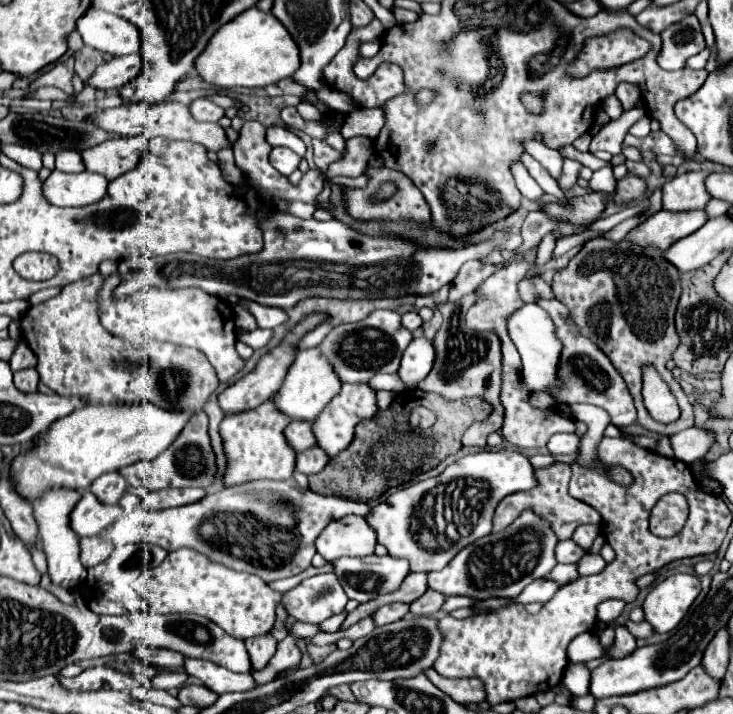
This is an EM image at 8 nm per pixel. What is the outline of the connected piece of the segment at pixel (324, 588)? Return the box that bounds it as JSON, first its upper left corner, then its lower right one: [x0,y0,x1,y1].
[282,574,348,624]

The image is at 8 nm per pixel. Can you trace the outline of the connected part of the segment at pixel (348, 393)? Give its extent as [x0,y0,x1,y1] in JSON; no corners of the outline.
[314,384,378,456]

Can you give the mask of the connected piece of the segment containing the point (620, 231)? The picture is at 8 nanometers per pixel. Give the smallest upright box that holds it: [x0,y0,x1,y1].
[602,216,645,241]

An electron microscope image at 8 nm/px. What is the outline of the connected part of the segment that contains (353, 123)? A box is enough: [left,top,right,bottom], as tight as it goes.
[342,108,384,140]

